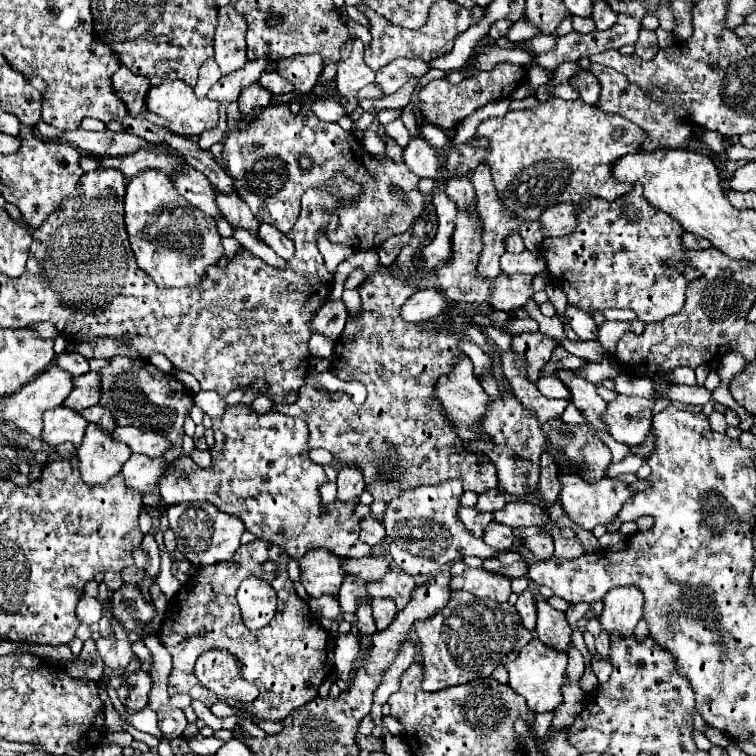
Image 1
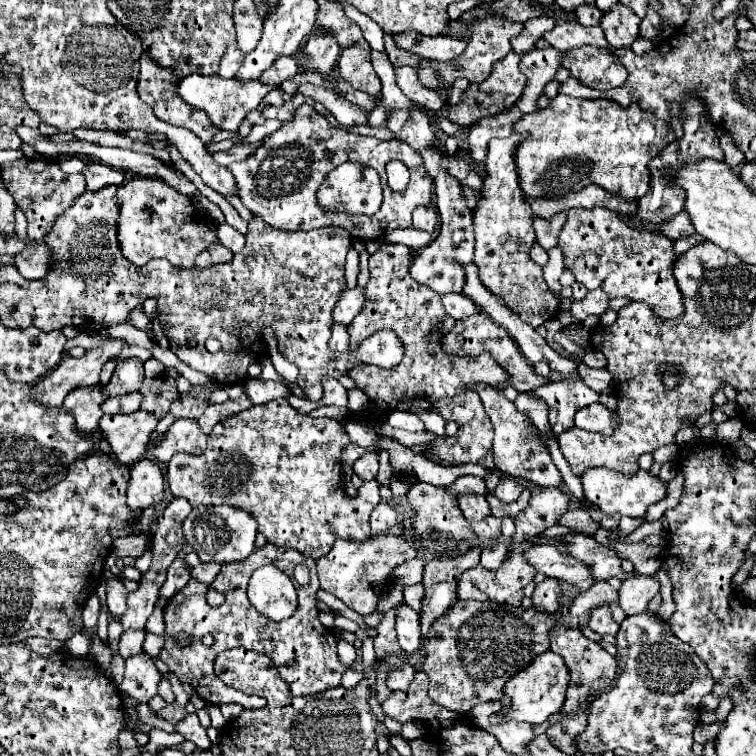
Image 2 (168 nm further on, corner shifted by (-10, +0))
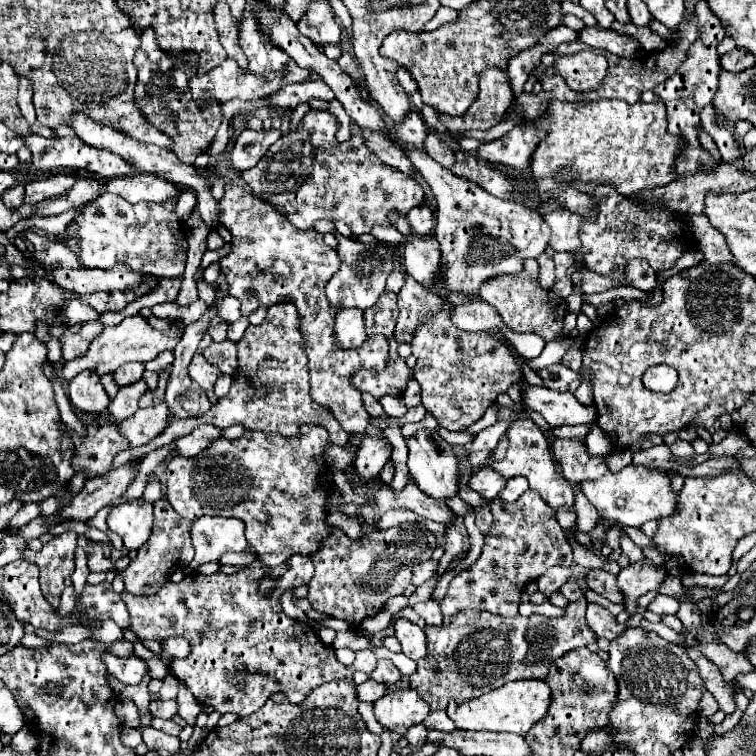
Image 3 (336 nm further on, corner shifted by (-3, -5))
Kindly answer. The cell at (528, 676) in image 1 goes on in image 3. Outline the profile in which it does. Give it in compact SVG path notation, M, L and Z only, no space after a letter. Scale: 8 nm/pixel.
M517 680L509 682L489 694L471 698L471 702L449 702L447 714L459 730L491 730L491 732L513 732L525 736L529 728L539 722L551 704L551 690L545 680Z

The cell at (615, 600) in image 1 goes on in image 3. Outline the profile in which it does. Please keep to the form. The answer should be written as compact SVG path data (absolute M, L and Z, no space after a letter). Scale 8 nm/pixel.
M643 560L637 564L629 564L617 576L617 584L625 594L627 612L635 612L635 600L651 590L657 590L667 578L665 566L655 566L651 560Z

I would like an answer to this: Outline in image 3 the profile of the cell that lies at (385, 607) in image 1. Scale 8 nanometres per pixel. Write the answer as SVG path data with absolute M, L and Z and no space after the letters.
M399 620L395 624L395 638L401 642L401 648L403 648L403 654L409 656L411 660L419 660L427 654L427 638L425 638L425 632L409 622L409 620Z

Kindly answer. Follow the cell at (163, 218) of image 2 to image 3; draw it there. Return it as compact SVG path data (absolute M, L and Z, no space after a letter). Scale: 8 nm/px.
M103 194L91 204L87 204L69 224L67 224L67 236L75 238L79 244L79 260L85 268L109 268L113 264L129 264L131 268L143 268L143 272L149 272L157 278L177 278L185 270L185 258L187 258L187 240L183 234L183 228L179 220L173 214L175 198L157 204L157 202L139 202L131 204L115 194Z

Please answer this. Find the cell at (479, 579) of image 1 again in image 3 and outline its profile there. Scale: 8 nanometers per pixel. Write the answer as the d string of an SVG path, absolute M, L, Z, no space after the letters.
M527 490L517 502L491 500L493 526L485 536L481 556L461 570L449 584L447 596L441 600L443 616L453 616L465 608L477 608L499 616L515 616L521 592L551 566L571 566L573 554L565 540L555 510L547 506L535 490Z

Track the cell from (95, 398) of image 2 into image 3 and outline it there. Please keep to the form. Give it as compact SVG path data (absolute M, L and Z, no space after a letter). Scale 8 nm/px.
M89 370L77 374L73 382L69 382L67 396L77 410L83 410L87 414L99 414L109 406L109 396L103 390L99 376Z

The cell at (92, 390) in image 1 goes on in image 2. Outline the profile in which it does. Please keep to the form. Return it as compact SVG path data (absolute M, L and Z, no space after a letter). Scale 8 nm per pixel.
M128 359L128 361L118 361L110 383L102 385L100 389L106 397L118 397L118 395L124 395L124 393L138 391L142 381L144 381L142 361Z

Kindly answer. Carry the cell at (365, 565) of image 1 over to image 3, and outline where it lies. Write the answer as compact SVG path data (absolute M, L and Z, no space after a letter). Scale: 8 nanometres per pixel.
M427 560L413 568L413 584L419 586L437 574L437 560Z

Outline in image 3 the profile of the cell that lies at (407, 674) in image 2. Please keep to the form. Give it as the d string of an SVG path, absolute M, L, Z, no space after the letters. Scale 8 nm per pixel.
M367 680L365 684L357 686L355 690L357 690L357 698L359 698L361 702L369 702L371 704L385 695L385 686L383 686L383 684L377 684L377 682L373 682L373 680Z

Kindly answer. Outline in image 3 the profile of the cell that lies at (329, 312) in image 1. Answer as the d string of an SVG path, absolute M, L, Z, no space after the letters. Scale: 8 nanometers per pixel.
M333 232L335 238L339 240L337 246L337 254L341 258L341 268L337 270L337 274L333 274L333 278L327 282L325 286L325 294L331 302L331 306L335 310L341 308L361 308L367 310L371 308L377 298L383 294L385 290L385 280L393 270L393 258L395 258L395 250L399 250L401 246L389 246L389 244L377 244L367 248L365 244L361 244L357 238L345 238L339 232Z

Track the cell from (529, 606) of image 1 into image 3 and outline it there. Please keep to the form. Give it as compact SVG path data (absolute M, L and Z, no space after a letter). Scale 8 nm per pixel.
M555 566L553 570L547 570L547 572L537 580L537 586L539 586L539 592L551 596L551 594L557 592L567 580L571 580L571 568Z

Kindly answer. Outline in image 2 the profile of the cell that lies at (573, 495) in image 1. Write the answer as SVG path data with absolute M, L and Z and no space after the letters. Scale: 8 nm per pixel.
M588 469L580 477L582 487L584 487L584 499L598 507L602 513L612 515L612 517L644 517L648 505L664 499L666 495L666 485L658 479L652 477L648 471L638 471L632 477L624 477L622 473L610 471L610 469Z

